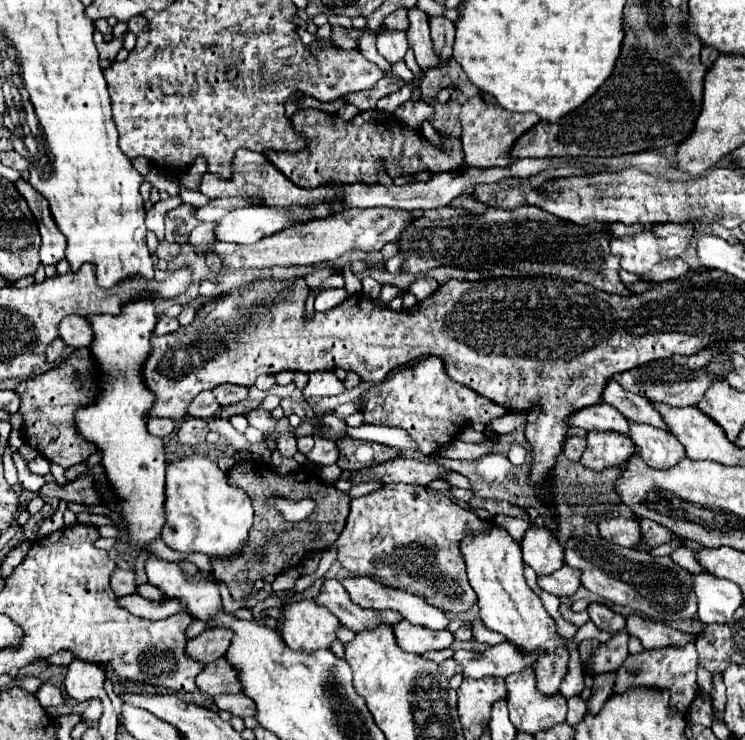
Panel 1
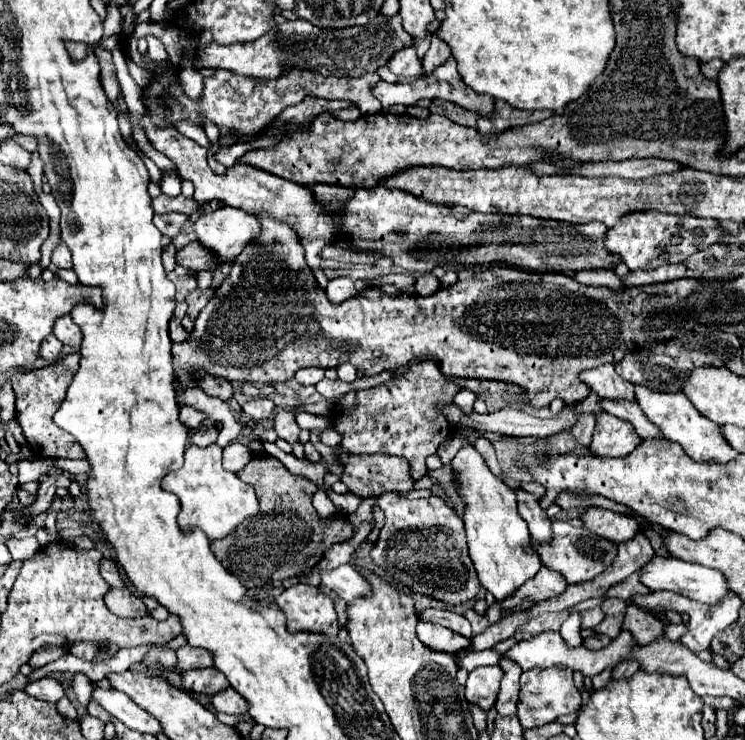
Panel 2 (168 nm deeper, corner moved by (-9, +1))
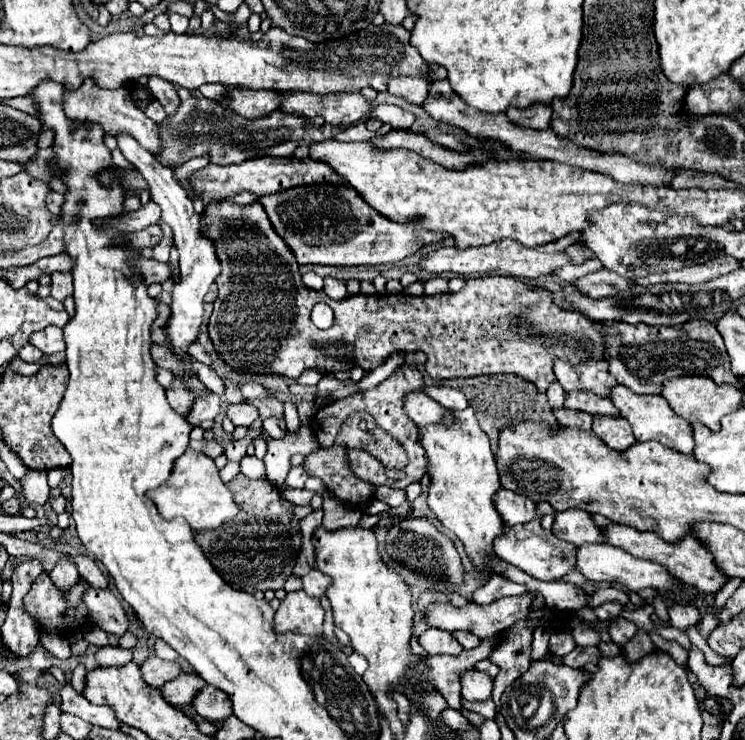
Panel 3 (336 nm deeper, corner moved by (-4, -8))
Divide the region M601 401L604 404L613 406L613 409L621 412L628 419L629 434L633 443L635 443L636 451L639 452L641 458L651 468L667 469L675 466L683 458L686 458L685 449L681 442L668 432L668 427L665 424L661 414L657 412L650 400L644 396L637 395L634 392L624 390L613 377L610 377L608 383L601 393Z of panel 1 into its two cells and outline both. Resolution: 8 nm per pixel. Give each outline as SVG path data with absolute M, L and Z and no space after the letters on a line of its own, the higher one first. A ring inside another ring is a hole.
M610 377L608 383L605 384L601 393L601 401L613 406L613 409L621 412L626 419L668 430L661 414L657 412L650 400L634 392L624 390L621 385L613 380L613 377Z
M628 419L629 434L636 451L651 468L667 469L686 458L681 442L668 430Z

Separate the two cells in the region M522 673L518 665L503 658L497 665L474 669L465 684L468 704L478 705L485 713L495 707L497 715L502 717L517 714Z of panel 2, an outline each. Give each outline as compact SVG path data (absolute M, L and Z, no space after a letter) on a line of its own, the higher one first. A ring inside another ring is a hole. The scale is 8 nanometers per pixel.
M503 659L499 661L504 677L500 684L499 695L495 708L498 716L506 717L517 714L517 702L520 693L520 676L523 673L518 665L512 661Z
M499 664L476 668L469 672L465 684L468 704L478 705L482 711L488 713L495 707L503 677L504 673Z

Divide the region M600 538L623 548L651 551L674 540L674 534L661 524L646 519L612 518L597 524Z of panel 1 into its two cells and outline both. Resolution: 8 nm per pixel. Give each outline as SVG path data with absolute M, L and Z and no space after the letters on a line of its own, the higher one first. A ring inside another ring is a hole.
M612 518L597 524L600 538L623 548L634 548L641 542L641 530L638 519Z
M638 519L641 530L641 542L634 547L636 550L651 551L662 544L674 540L674 534L661 524L646 519Z

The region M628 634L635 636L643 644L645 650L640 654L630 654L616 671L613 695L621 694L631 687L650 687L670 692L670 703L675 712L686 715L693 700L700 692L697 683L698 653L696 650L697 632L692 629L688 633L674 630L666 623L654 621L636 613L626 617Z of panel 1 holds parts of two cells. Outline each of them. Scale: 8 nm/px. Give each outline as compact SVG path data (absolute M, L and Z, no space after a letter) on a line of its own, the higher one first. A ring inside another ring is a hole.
M636 613L626 617L628 634L635 636L646 650L666 648L667 646L685 647L691 641L689 633L674 630L666 623L654 621Z
M692 629L688 633L692 639L685 644L685 647L667 646L666 648L645 649L640 654L630 654L616 671L613 695L621 694L631 687L650 687L666 690L670 692L670 703L672 703L673 711L686 715L689 707L692 706L693 700L700 692L696 674L698 668L696 637L698 633Z

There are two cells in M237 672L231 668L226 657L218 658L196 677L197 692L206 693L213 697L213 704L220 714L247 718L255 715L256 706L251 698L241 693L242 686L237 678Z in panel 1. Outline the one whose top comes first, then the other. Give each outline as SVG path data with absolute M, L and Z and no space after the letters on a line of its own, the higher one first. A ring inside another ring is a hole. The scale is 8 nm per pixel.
M226 657L218 658L210 664L204 665L201 673L197 674L197 692L203 692L212 697L241 693L242 686L237 675L237 672L227 662Z
M221 694L213 697L213 704L219 709L220 714L227 716L247 718L255 715L256 706L251 698L247 698L246 694Z

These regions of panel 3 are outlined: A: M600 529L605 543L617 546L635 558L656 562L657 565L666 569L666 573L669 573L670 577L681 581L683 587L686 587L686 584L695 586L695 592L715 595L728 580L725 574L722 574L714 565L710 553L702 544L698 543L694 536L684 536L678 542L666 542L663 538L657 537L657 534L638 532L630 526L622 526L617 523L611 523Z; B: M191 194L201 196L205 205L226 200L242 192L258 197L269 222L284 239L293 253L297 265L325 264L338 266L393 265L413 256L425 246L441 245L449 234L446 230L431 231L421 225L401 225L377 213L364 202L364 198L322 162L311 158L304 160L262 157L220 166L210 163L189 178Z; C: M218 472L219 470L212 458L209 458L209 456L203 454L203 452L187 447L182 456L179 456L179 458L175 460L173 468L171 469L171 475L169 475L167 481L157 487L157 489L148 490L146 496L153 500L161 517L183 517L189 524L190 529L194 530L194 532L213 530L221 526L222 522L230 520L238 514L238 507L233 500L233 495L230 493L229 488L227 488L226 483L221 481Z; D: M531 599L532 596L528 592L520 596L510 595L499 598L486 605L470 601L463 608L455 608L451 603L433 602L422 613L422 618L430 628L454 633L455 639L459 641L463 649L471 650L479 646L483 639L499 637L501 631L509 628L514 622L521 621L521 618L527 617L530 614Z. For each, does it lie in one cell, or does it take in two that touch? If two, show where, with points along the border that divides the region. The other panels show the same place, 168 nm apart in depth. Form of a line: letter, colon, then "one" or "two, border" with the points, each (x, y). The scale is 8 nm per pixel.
A: one
B: two, border (345, 183), (317, 181), (294, 185), (287, 189), (281, 189), (258, 197)
C: one
D: two, border (454, 633), (458, 630), (469, 631), (474, 633), (481, 641)

